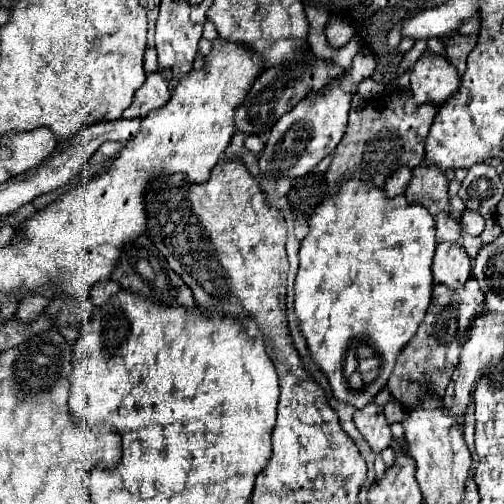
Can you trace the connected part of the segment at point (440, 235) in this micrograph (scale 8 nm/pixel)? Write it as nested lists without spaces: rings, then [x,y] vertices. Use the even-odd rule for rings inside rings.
[[[450,215],[436,217],[436,243],[458,243],[460,241],[460,225]]]

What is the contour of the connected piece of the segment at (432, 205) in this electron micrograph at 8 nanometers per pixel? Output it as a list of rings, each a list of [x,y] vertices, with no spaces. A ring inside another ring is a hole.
[[[426,163],[416,167],[412,171],[408,191],[420,191],[420,197],[424,197],[422,205],[430,211],[432,217],[436,217],[442,211],[450,213],[448,181],[438,167],[426,167]]]

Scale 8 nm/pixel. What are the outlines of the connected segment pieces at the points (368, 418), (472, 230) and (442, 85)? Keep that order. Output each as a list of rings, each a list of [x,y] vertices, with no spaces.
[[[370,403],[362,411],[356,411],[354,425],[358,427],[358,431],[362,433],[362,437],[366,439],[366,443],[374,453],[382,453],[392,441],[390,425],[384,419],[382,407],[378,407],[376,403]]]
[[[464,211],[464,215],[460,217],[460,223],[462,223],[464,233],[478,237],[484,231],[484,219],[476,211]]]
[[[424,53],[416,65],[412,67],[410,77],[410,89],[414,95],[414,101],[420,103],[434,103],[442,105],[458,91],[460,77],[452,63],[448,63],[446,57]]]

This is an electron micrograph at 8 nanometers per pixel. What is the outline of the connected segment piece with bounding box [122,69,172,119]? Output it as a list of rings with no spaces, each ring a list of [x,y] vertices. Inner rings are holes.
[[[171,70],[154,71],[146,75],[144,85],[136,91],[132,105],[124,111],[124,119],[134,119],[134,117],[144,117],[150,111],[156,111],[164,107],[170,99],[169,81],[172,77]]]

